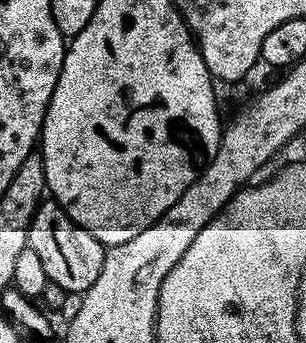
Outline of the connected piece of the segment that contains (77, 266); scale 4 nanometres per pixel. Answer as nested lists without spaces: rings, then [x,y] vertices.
[[[45,198],[37,206],[28,227],[28,247],[41,259],[48,275],[48,283],[62,286],[66,292],[88,292],[90,286],[98,282],[98,274],[102,274],[105,245],[94,234],[90,234],[90,230],[73,222],[70,214],[66,214],[57,200]]]

